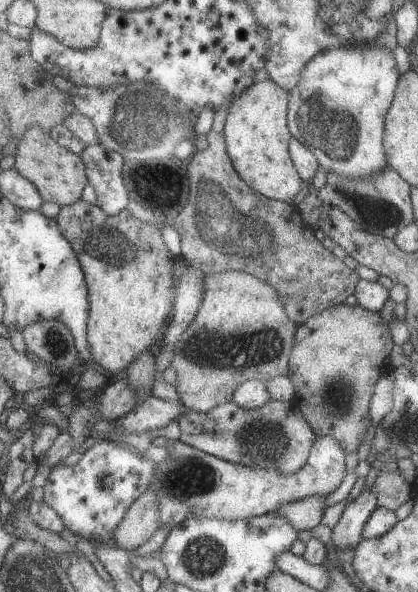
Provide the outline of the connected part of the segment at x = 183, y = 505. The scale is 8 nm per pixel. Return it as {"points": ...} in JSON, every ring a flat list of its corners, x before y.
{"points":[[321,436,317,440,314,441,314,448,312,449,310,458,308,459,307,468,304,471,299,471,296,474,286,474,283,472,280,472,279,470,276,470,275,468,259,468,255,466,249,466,249,465,243,465,239,462,230,462,229,460,224,460,223,458,214,456,213,454,208,454,207,452,204,452,203,450,197,449,196,447,190,446,189,444,186,444,185,442,182,442,180,439,179,441,175,441,173,447,170,447,169,449,170,454,172,457,169,459,166,459,163,462,159,462,156,465,156,472,153,476,151,485,147,487,147,489,153,488,159,496,160,501,160,520,162,525,160,528,164,528,164,525,169,526,171,529,169,533,171,533,172,529,177,527,179,524,183,523,186,519,189,519,190,517,196,517,196,518,202,518,202,517,208,517,208,518,219,518,219,519,226,519,226,520,244,520,244,519,251,519,255,516,262,516,265,514,268,514,269,512,277,512,280,510,282,505,285,505,286,503,299,501,299,500,305,500,309,496,327,496,331,495,333,491,337,491,339,489,339,485,345,481,345,475,347,475,347,451,344,449,343,445,337,441,333,436]]}

